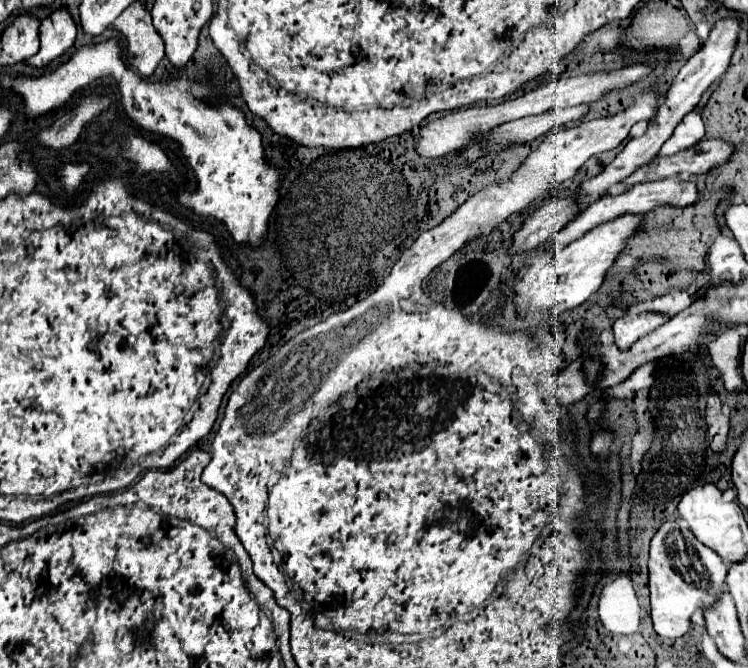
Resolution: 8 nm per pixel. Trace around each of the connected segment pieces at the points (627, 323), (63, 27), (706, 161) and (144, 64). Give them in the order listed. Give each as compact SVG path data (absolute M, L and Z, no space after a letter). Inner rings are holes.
M628 309L624 317L614 321L614 343L618 349L630 349L632 343L636 343L640 337L652 333L656 327L666 323L666 315L658 315L652 311L638 311L638 309Z
M54 9L40 25L40 51L28 59L28 65L44 67L74 45L76 23L68 9Z
M720 139L700 141L690 149L678 151L676 155L660 157L658 165L654 165L654 161L650 161L648 165L644 165L636 173L632 173L628 179L624 179L618 189L626 187L626 185L636 185L640 181L646 181L646 175L650 171L658 173L658 177L672 177L672 175L678 175L678 173L700 175L700 173L706 173L720 163L726 163L730 153L732 153L732 145L726 143L726 141L720 141Z
M140 1L126 7L114 21L114 27L126 37L128 61L138 69L140 75L148 77L164 57L164 39L152 25L152 15Z

